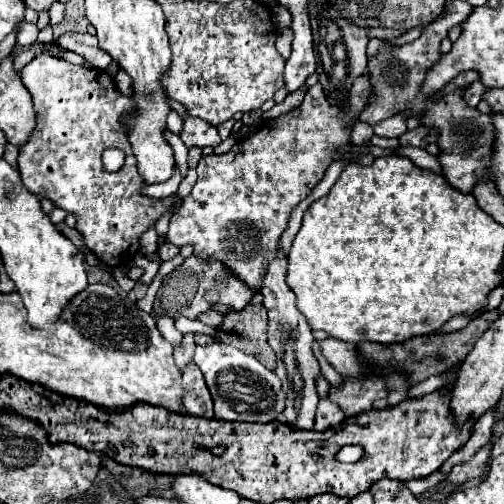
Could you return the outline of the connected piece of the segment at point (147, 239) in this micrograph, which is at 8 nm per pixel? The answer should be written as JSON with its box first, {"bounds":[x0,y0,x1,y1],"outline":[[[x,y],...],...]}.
{"bounds":[139,228,157,254],"outline":[[[149,228],[143,236],[141,236],[141,240],[139,240],[139,252],[141,254],[155,254],[157,252],[157,232],[155,232],[155,228]]]}

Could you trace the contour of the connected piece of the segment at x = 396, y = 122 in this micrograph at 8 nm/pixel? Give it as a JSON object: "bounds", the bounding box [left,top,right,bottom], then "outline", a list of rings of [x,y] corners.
{"bounds":[375,116,407,138],"outline":[[[391,116],[375,126],[375,134],[385,136],[385,138],[399,138],[405,130],[407,130],[405,116]]]}

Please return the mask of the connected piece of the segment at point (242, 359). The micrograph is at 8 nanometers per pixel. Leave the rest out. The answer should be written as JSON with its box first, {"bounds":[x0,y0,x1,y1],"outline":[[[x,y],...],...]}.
{"bounds":[193,342,285,424],"outline":[[[215,342],[213,346],[197,346],[193,360],[203,372],[205,384],[213,396],[215,420],[267,424],[277,420],[277,416],[285,410],[285,392],[281,390],[281,380],[273,370],[255,360],[255,356]]]}

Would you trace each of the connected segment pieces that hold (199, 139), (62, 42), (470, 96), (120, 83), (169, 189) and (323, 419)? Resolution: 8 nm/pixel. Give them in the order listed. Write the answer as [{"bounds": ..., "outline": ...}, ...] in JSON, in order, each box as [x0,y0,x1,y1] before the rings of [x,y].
[{"bounds":[181,114,221,148],"outline":[[[187,114],[187,120],[183,122],[181,140],[187,148],[193,148],[193,146],[197,146],[197,148],[211,146],[211,148],[215,148],[215,146],[221,144],[221,136],[219,136],[217,128],[213,128],[205,120],[195,120],[189,114]]]},{"bounds":[59,32,111,70],"outline":[[[69,32],[69,34],[59,38],[59,46],[83,56],[97,70],[103,70],[111,62],[111,58],[97,46],[95,36],[91,36],[91,34],[73,34],[73,32]]]},{"bounds":[463,80,487,106],"outline":[[[480,80],[473,82],[467,90],[465,90],[465,94],[463,94],[463,98],[465,98],[465,102],[467,104],[471,104],[471,106],[477,106],[479,104],[479,100],[482,100],[483,94],[487,88],[481,83]]]},{"bounds":[114,70,133,96],"outline":[[[119,70],[114,78],[115,86],[124,95],[133,96],[131,88],[131,78],[123,70]]]},{"bounds":[141,168,181,200],"outline":[[[175,168],[175,176],[171,180],[167,180],[167,184],[155,184],[155,186],[143,186],[141,188],[141,194],[149,196],[149,198],[157,198],[157,200],[163,200],[163,198],[169,198],[177,192],[179,188],[179,182],[181,182],[181,174],[179,170]]]},{"bounds":[315,398,345,432],"outline":[[[325,398],[317,406],[315,428],[319,428],[319,432],[323,432],[323,428],[329,428],[333,424],[339,424],[339,420],[343,420],[343,418],[345,418],[343,410],[339,410],[339,406],[335,406],[335,402],[331,402],[329,398]]]}]

